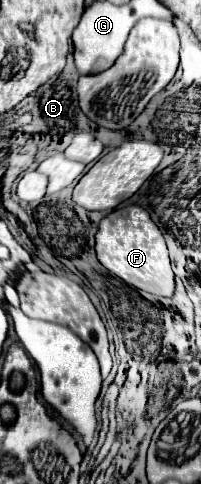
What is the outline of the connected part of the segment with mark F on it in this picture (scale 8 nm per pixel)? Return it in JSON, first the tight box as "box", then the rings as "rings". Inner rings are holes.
{"box":[95,204,175,296],"rings":[[[137,204],[115,208],[109,212],[95,234],[95,252],[99,262],[125,284],[137,290],[145,290],[155,296],[173,296],[175,274],[171,268],[167,244],[159,226],[151,220],[151,214]]]}

